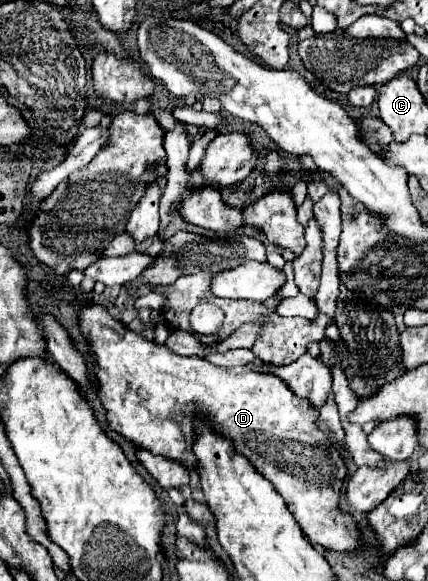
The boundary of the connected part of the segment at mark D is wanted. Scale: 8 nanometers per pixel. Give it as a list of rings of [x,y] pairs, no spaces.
[[[84,304],[78,314],[78,324],[82,330],[82,338],[90,344],[94,356],[92,372],[98,382],[98,396],[102,408],[106,410],[106,422],[110,430],[118,432],[140,448],[178,460],[186,468],[194,468],[196,458],[192,454],[192,422],[196,414],[202,414],[216,430],[220,430],[224,436],[230,436],[236,450],[246,456],[266,480],[274,484],[278,494],[286,500],[288,510],[296,518],[304,536],[314,546],[324,546],[326,550],[336,552],[356,552],[362,546],[358,524],[338,506],[340,488],[348,472],[346,462],[340,456],[340,450],[336,448],[332,436],[320,430],[318,412],[310,408],[308,400],[300,400],[300,396],[294,396],[284,380],[274,374],[260,374],[244,366],[220,368],[202,358],[178,356],[166,346],[150,342],[140,334],[128,330],[100,304]]]

